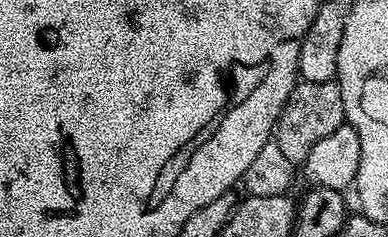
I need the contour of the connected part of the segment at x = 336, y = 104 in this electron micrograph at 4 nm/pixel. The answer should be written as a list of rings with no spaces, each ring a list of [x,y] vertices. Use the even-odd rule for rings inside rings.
[[[336,79],[327,82],[307,82],[301,80],[293,87],[287,102],[283,106],[281,116],[277,119],[275,139],[283,150],[284,157],[289,158],[293,165],[304,165],[307,154],[327,134],[339,130],[339,126],[345,123],[345,111],[343,110],[343,94]]]

